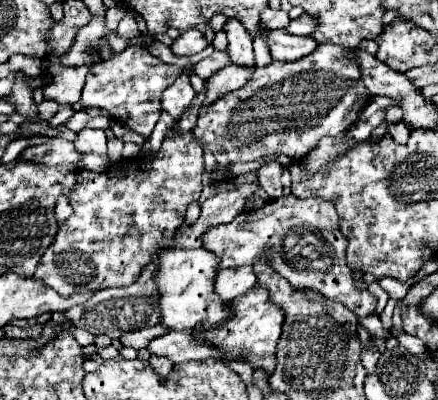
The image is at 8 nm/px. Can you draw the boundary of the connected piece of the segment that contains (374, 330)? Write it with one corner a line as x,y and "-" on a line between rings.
367,315
367,317
359,317
359,325
363,325
371,337
379,337
379,339
389,339
391,337
391,331
383,329
381,327
381,321
377,315

